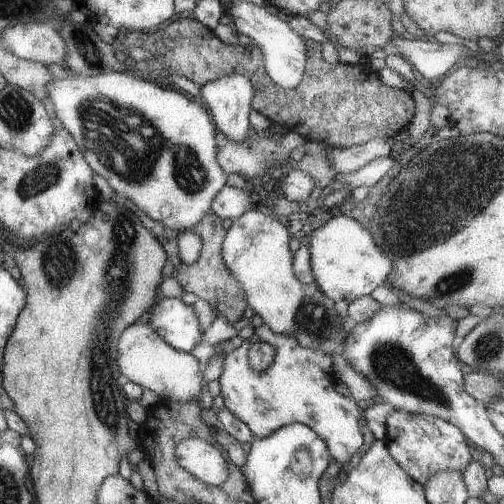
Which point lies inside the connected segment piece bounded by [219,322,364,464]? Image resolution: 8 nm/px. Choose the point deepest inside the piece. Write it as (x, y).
(298, 385)

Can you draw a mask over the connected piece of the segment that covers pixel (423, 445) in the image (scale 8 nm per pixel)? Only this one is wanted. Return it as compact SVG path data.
M393 410L385 420L387 431L383 440L394 460L423 486L428 478L438 471L452 469L463 472L473 459L470 455L470 442L464 433L453 424L432 415Z

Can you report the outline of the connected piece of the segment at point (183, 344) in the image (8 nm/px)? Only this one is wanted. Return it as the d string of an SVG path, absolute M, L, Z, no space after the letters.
M163 297L155 302L152 306L152 317L148 323L176 350L190 353L198 344L202 345L202 335L205 331L200 327L201 323L194 311L194 305L186 305L180 297Z

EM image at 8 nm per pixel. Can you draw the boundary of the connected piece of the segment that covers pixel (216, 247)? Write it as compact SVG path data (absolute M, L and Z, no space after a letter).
M138 210L138 216L142 224L150 230L150 232L160 241L168 255L168 262L174 265L173 276L178 282L181 282L182 288L185 292L193 292L199 299L207 300L210 303L212 310L216 310L217 314L223 314L230 324L236 323L237 320L242 319L248 315L249 309L243 288L236 282L234 275L228 270L223 259L222 245L224 238L226 238L227 230L222 225L223 219L216 214L210 212L204 215L198 224L190 227L187 231L193 232L201 236L203 240L203 248L200 257L192 264L185 264L178 257L178 243L177 236L180 231L169 229L161 222L156 222L151 219L143 210Z

